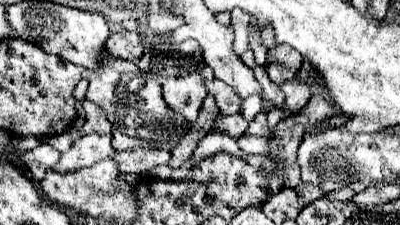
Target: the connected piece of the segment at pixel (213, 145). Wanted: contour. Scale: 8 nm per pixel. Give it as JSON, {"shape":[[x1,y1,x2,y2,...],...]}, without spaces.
{"shape":[[210,133,206,135,198,147,192,151,192,163,194,167,204,159,204,157,210,157,217,152,227,152,242,159,248,159,248,155,244,155,242,150,238,147,237,140,224,135,224,133]]}

